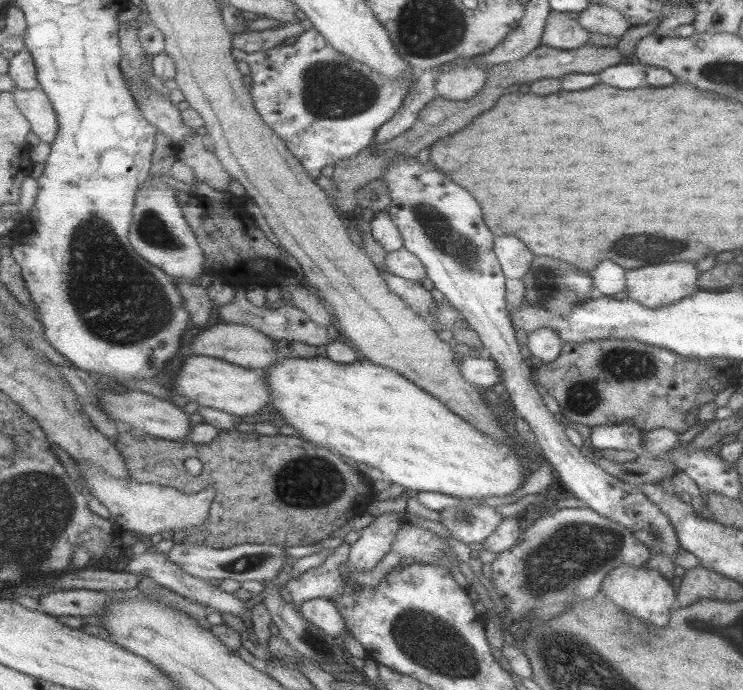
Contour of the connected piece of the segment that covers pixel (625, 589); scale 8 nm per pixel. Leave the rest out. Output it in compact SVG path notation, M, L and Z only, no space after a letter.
M619 565L618 568L610 570L603 582L603 592L605 596L615 602L623 612L637 616L643 622L649 622L653 626L663 626L667 624L669 618L669 606L677 606L676 593L671 587L669 579L663 578L656 570L651 570L645 566L637 567L629 565Z

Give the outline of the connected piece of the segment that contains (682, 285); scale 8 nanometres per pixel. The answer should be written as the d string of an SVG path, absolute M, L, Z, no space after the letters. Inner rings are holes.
M663 262L663 264L627 270L624 272L627 298L650 309L670 305L698 291L695 284L699 275L700 272L697 271L693 262Z

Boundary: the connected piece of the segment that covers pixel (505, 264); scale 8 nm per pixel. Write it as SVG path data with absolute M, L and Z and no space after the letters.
M501 236L501 238L497 238L494 248L508 279L523 279L529 272L533 260L535 260L535 254L517 236Z

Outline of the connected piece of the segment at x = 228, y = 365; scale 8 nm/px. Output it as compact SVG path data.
M189 355L174 376L175 393L197 405L227 411L237 416L254 416L263 406L272 404L270 382L263 370L247 369L220 358Z

